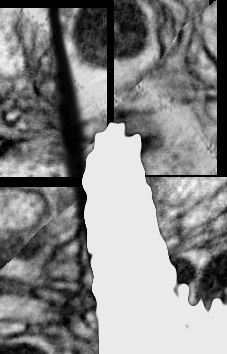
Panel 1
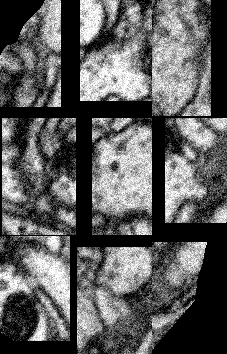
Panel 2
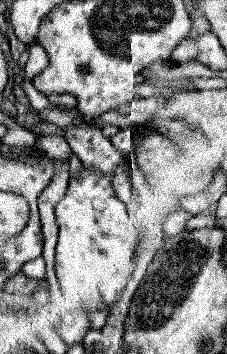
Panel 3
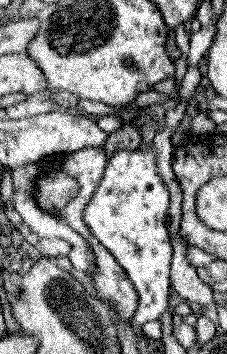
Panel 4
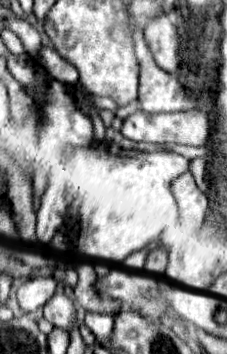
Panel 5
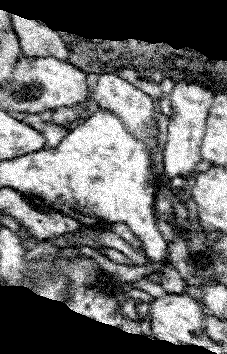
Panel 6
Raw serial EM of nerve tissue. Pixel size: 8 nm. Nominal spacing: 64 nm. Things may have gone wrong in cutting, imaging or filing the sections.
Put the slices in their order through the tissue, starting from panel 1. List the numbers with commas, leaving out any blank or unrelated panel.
1, 3, 4, 6, 5, 2

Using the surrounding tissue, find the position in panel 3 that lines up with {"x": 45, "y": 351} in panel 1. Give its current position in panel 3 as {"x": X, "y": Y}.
{"x": 40, "y": 353}

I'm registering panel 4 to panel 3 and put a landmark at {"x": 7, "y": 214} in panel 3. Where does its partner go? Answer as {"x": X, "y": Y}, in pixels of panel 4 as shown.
{"x": 214, "y": 199}

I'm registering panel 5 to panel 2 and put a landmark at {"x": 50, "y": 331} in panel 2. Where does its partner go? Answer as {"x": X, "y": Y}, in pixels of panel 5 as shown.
{"x": 196, "y": 344}

